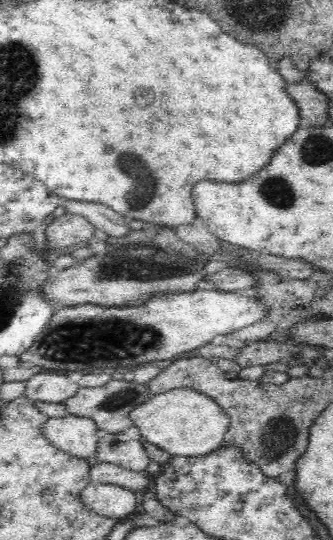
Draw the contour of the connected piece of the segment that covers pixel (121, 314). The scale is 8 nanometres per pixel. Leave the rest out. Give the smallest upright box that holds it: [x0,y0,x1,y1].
[18,288,271,374]

